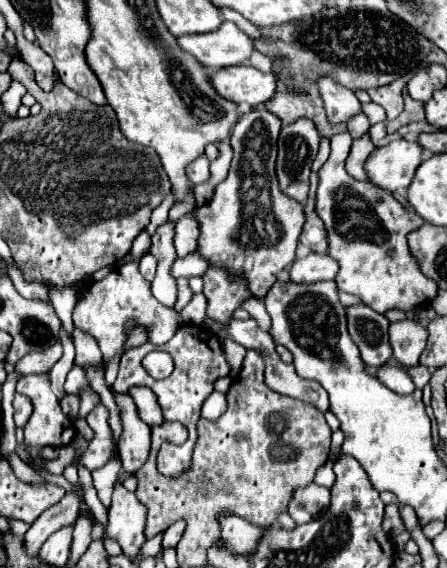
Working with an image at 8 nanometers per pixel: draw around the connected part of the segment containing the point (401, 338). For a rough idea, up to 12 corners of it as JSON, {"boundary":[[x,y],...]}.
{"boundary":[[410,318],[390,324],[394,358],[418,366],[426,328]]}

